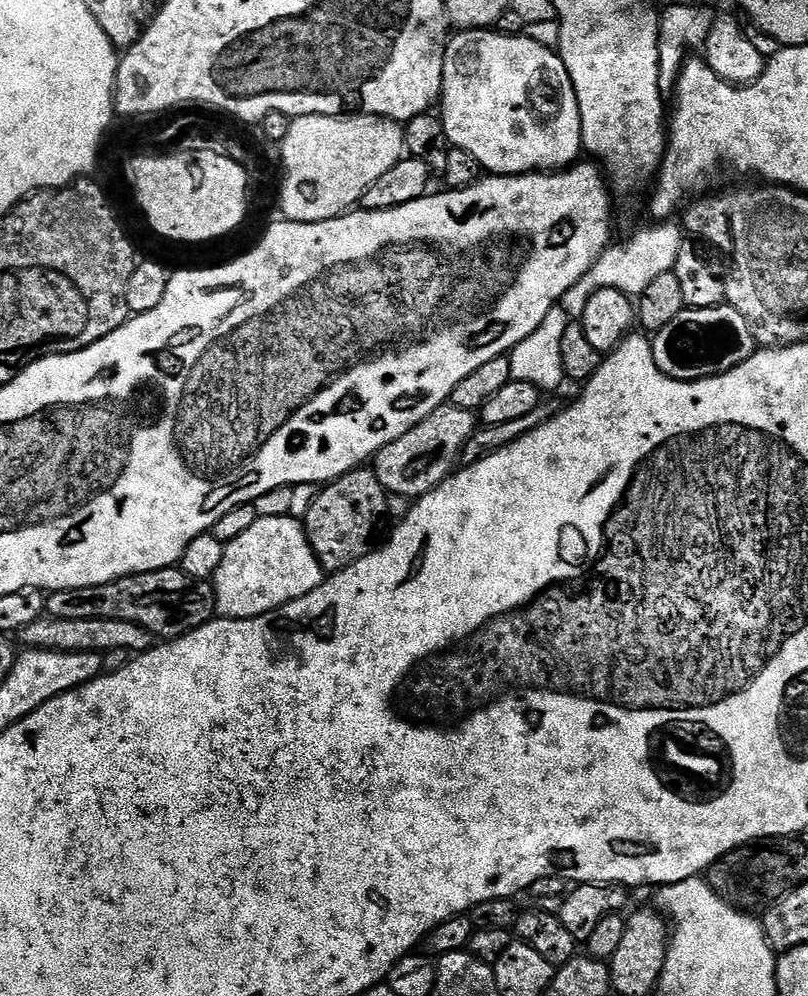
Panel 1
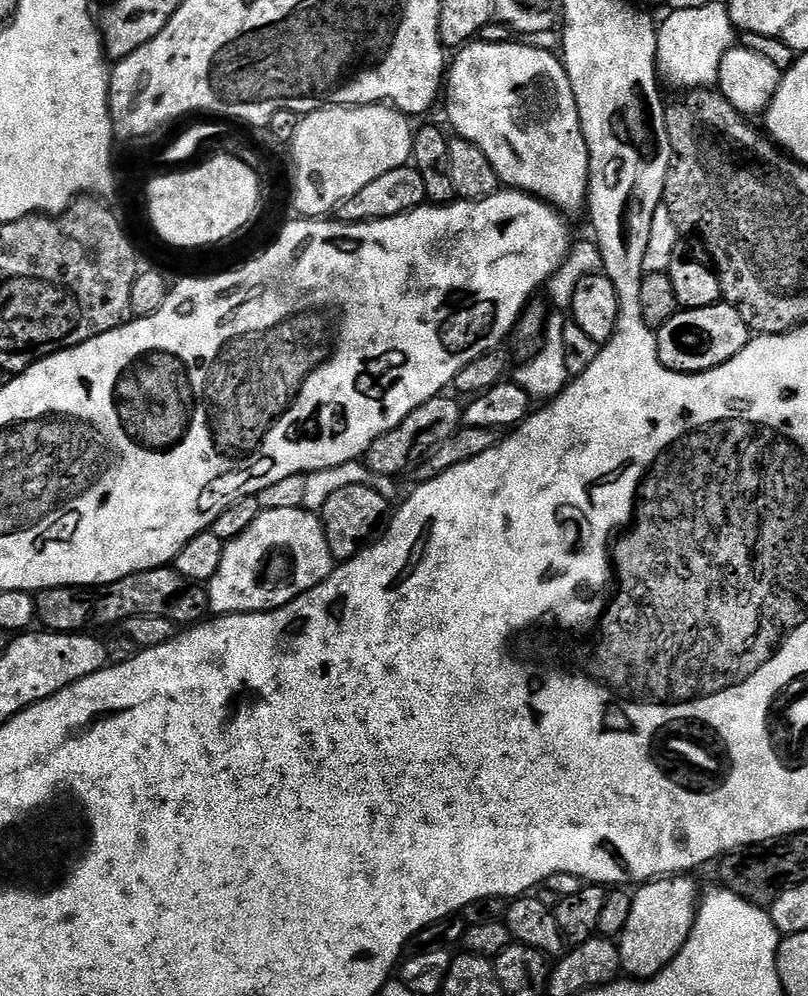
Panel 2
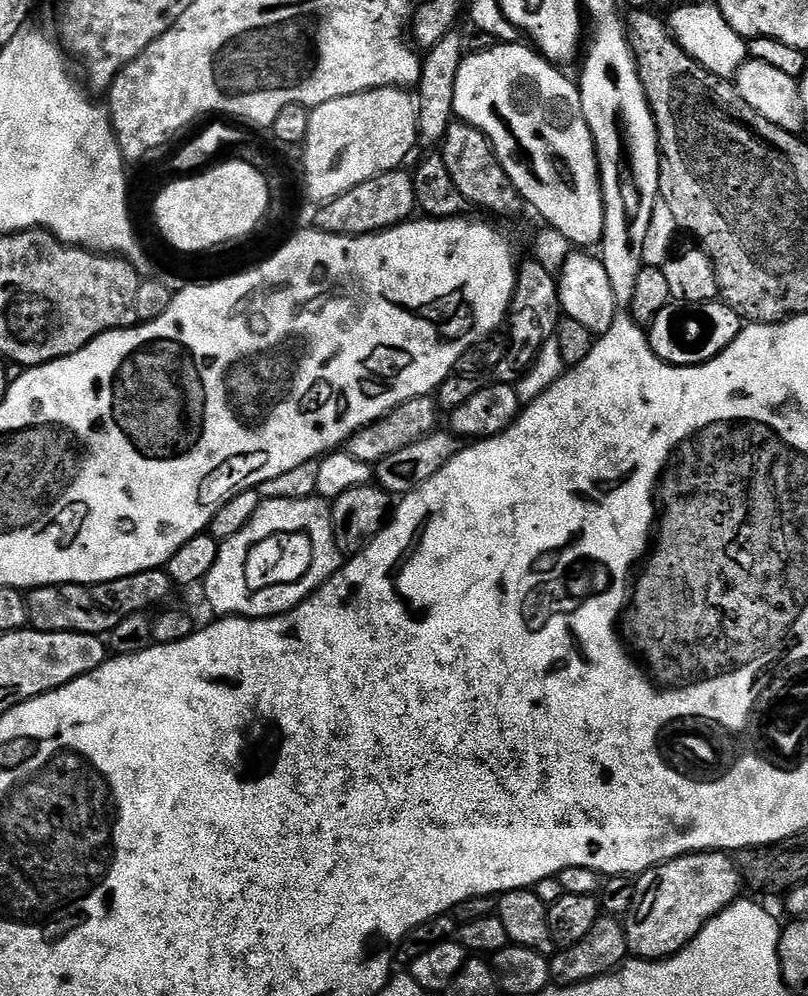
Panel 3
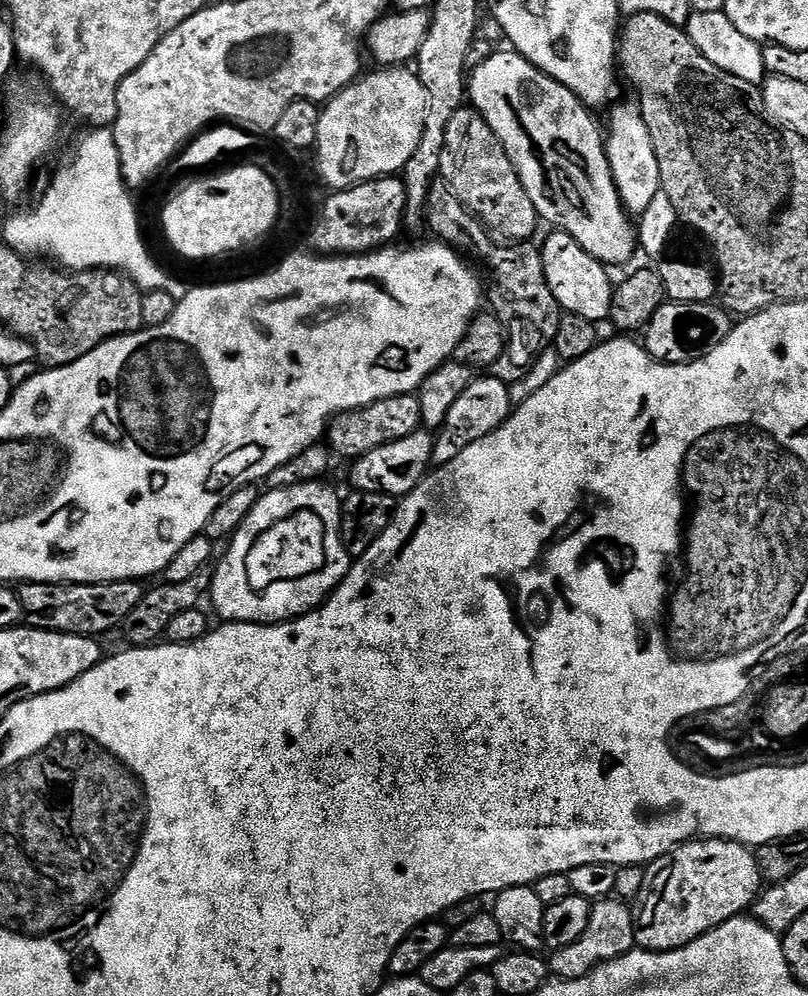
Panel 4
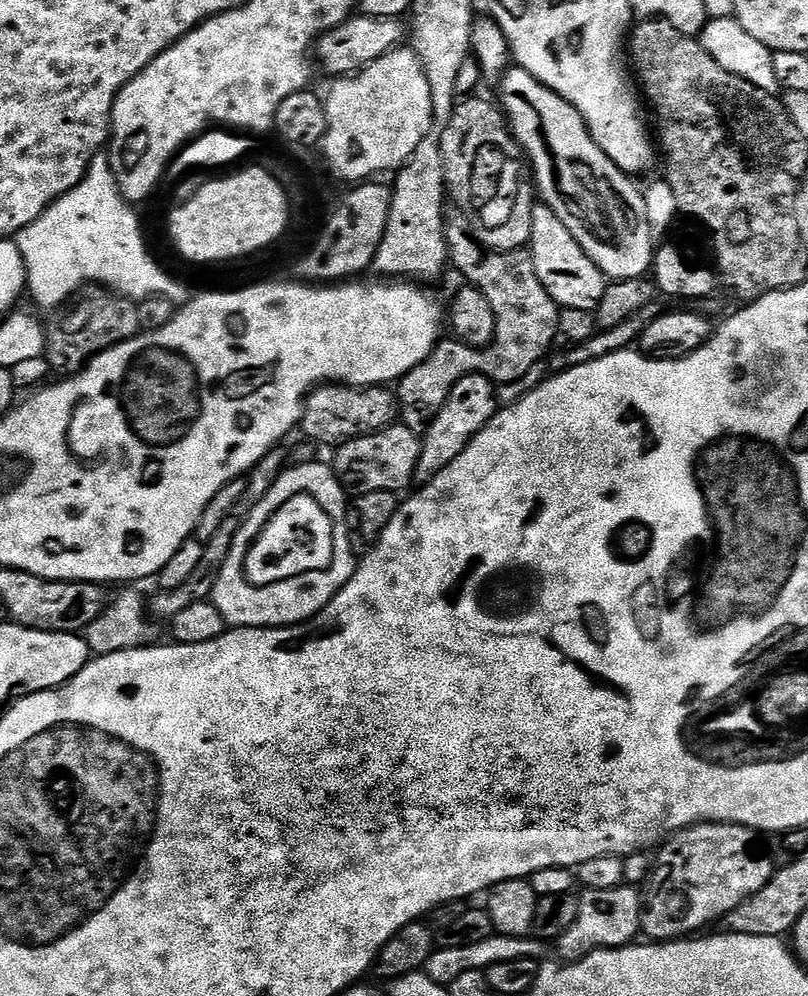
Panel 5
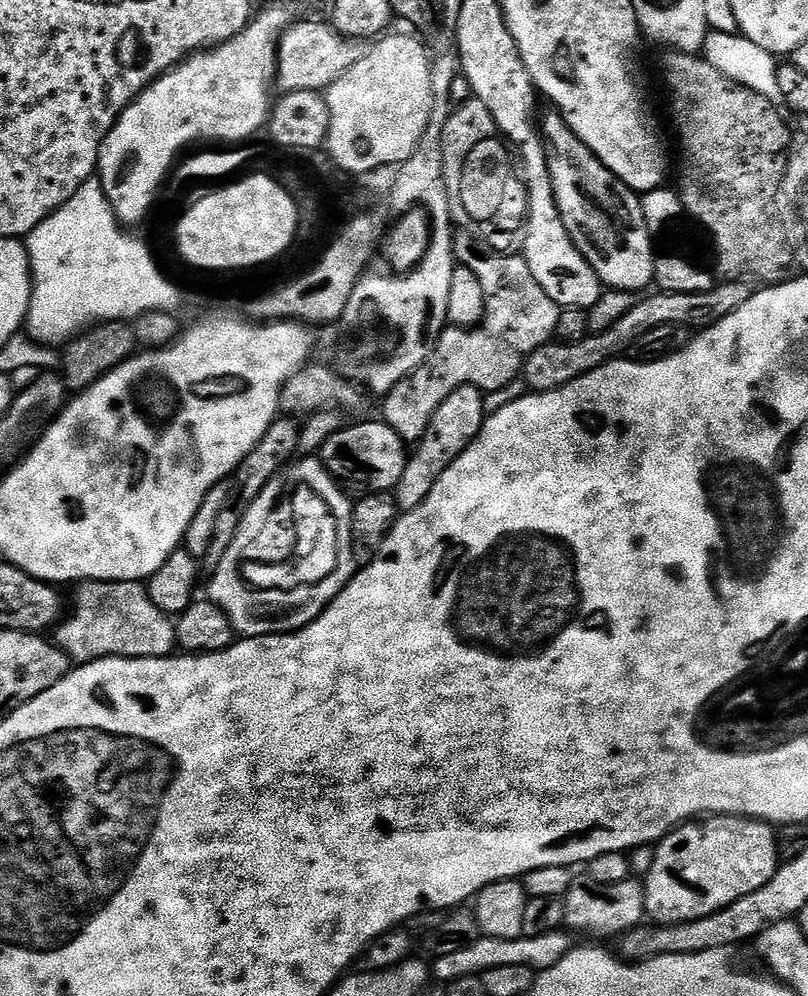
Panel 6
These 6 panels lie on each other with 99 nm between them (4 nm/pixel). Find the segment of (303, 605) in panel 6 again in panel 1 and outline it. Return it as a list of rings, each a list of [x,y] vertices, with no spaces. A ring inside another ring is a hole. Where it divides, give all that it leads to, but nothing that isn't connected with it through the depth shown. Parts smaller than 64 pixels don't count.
[[[291,515],[259,517],[246,534],[224,545],[222,566],[218,566],[214,577],[216,610],[226,620],[252,620],[310,594],[310,590],[323,584],[325,579],[324,568],[318,562],[299,519]],[[284,530],[290,532],[290,544]]]

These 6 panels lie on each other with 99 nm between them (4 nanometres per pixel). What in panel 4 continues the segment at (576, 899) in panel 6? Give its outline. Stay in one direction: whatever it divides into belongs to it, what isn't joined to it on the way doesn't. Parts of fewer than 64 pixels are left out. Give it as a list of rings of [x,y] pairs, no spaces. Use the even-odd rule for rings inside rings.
[[[619,898],[595,901],[592,905],[590,923],[574,946],[555,949],[550,956],[550,972],[557,980],[582,978],[600,964],[610,962],[636,948],[636,918],[631,908]]]

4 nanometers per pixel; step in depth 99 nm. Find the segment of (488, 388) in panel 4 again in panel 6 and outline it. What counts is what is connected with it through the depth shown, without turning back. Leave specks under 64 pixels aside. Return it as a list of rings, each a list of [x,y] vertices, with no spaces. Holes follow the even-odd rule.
[[[458,386],[438,410],[434,410],[434,418],[430,418],[430,426],[426,426],[426,434],[419,444],[411,449],[406,470],[402,470],[402,478],[394,490],[396,505],[401,513],[417,508],[434,490],[438,478],[446,474],[446,470],[476,440],[476,435],[484,428],[486,413],[484,410],[485,393],[474,386]]]

